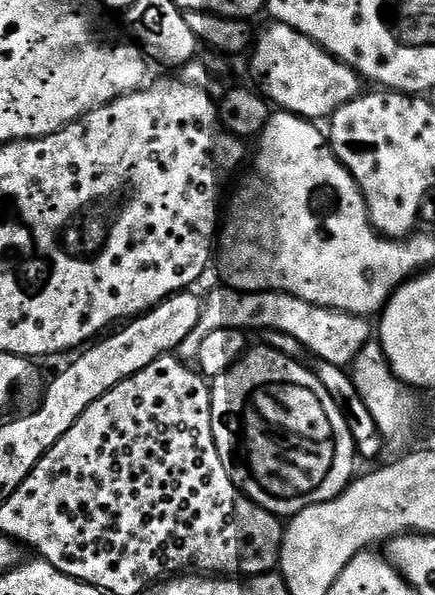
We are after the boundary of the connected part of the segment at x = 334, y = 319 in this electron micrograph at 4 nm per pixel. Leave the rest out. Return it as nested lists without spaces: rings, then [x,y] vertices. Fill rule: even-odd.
[[[218,285],[208,296],[204,296],[202,313],[193,331],[176,347],[175,354],[186,363],[198,360],[201,342],[217,329],[250,331],[249,329],[279,330],[297,337],[313,357],[333,363],[339,367],[350,366],[373,335],[373,327],[364,316],[351,315],[347,311],[331,310],[317,306],[304,299],[293,297],[284,291],[239,291]]]

